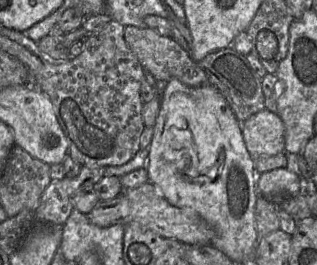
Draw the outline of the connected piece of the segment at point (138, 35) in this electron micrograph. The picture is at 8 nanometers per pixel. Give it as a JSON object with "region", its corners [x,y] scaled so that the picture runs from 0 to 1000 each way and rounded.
{"region":[[[394,98],[391,151],[432,211],[454,264],[476,275],[489,298],[530,309],[562,298],[596,328],[631,328],[659,317],[647,268],[599,215],[543,140],[511,136],[470,102]]]}

